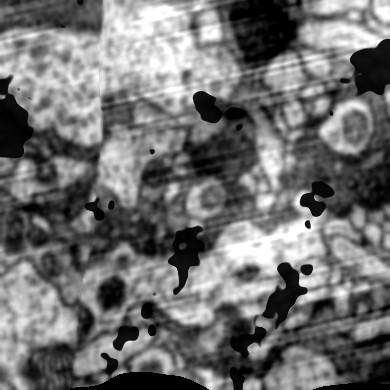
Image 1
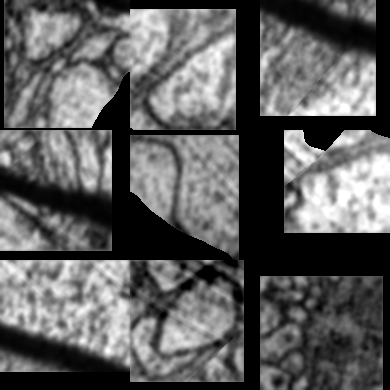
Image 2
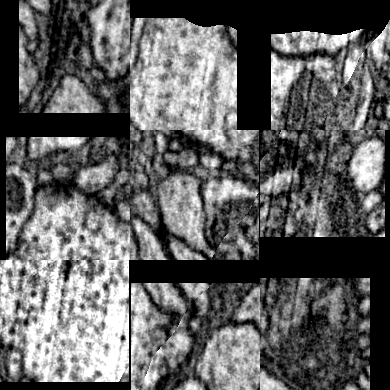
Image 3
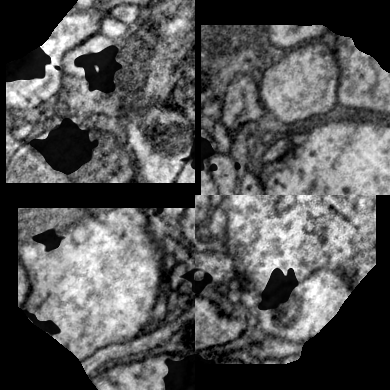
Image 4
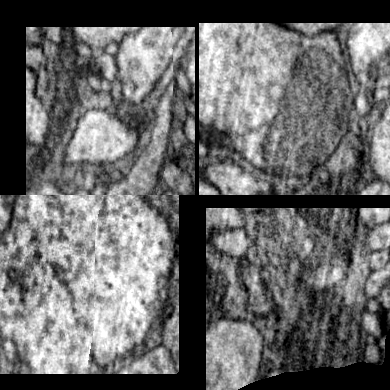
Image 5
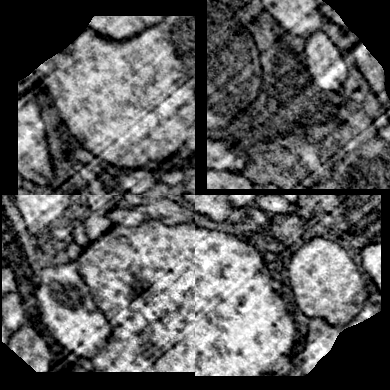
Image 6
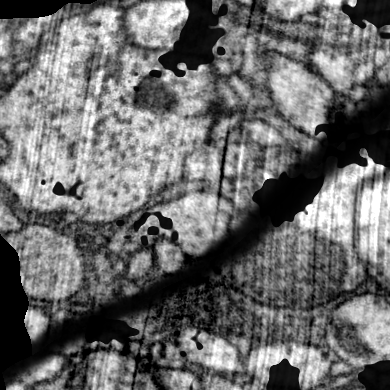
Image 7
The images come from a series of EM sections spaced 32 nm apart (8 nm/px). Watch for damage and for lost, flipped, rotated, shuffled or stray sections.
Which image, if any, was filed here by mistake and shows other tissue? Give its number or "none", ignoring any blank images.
1

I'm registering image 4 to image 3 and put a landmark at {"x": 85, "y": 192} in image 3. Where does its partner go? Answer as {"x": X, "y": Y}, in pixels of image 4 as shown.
{"x": 232, "y": 261}

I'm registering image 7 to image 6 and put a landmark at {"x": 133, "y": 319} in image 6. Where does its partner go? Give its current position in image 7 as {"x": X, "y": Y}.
{"x": 131, "y": 68}

